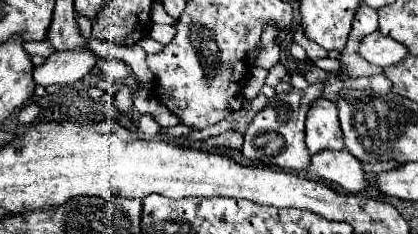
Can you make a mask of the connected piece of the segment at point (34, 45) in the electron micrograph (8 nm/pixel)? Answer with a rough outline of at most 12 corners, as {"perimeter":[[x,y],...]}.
{"perimeter":[[48,40],[24,42],[30,55],[45,58],[55,52]]}

